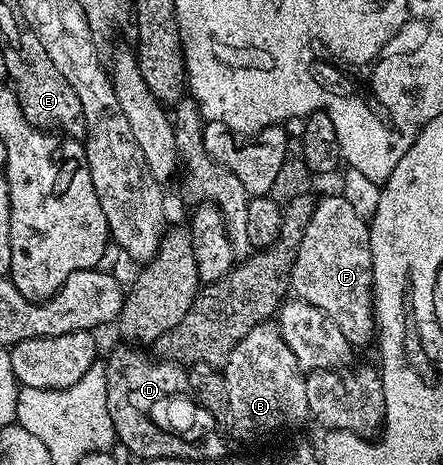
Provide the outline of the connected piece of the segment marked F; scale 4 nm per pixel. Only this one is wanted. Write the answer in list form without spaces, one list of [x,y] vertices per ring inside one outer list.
[[[339,193],[332,194],[329,198],[319,199],[298,246],[290,283],[299,301],[309,302],[311,306],[322,311],[340,329],[340,334],[346,336],[346,340],[356,348],[366,345],[371,338],[373,341],[377,333],[368,227],[369,223],[362,216],[358,216],[358,212],[354,212],[354,204],[350,204],[350,200],[346,200]]]

